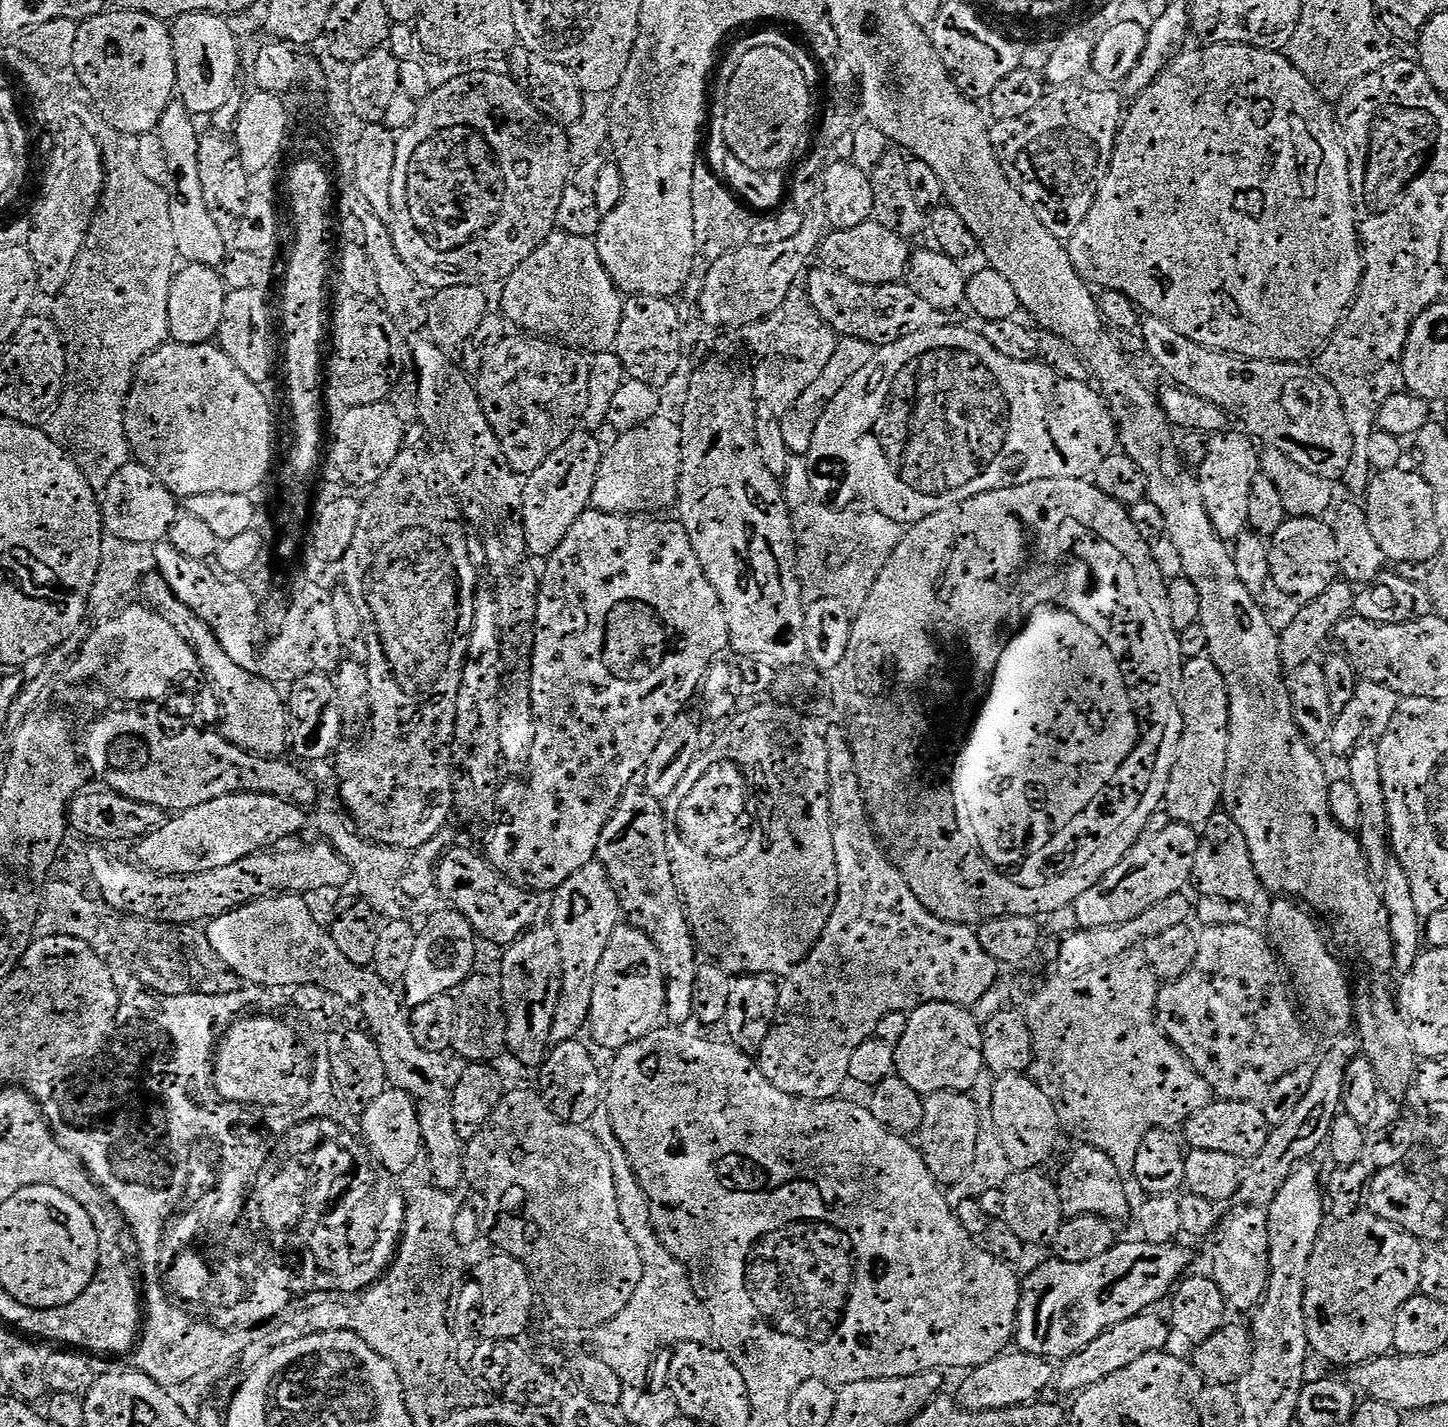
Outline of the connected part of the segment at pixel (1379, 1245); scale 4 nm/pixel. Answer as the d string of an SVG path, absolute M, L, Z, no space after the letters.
M1356 1210L1347 1216L1333 1219L1320 1233L1314 1246L1314 1254L1310 1258L1310 1266L1306 1274L1306 1290L1304 1291L1304 1313L1306 1314L1306 1334L1308 1335L1308 1347L1313 1353L1316 1352L1324 1360L1329 1360L1332 1364L1362 1364L1365 1361L1372 1361L1378 1356L1393 1351L1394 1342L1394 1322L1398 1318L1398 1310L1405 1304L1411 1296L1420 1292L1420 1271L1422 1270L1422 1258L1426 1248L1416 1237L1411 1236L1405 1228L1399 1228L1397 1224L1391 1224L1367 1210Z

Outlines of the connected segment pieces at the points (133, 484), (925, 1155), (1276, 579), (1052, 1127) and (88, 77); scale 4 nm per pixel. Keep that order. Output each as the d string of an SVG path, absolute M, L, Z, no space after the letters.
M129 462L114 474L114 478L110 478L102 493L104 527L116 540L125 540L133 546L155 546L171 533L172 523L178 515L176 504L177 497L151 470L142 463Z
M960 1090L931 1093L924 1101L922 1126L918 1133L918 1150L937 1184L947 1186L959 1182L974 1163L976 1147L978 1147L978 1110L971 1095L963 1096Z
M1314 516L1285 519L1283 526L1270 538L1268 557L1271 587L1299 602L1318 598L1318 594L1322 594L1322 590L1329 588L1340 576L1338 542L1332 533L1332 525Z
M1008 1072L1004 1076L996 1076L991 1085L992 1109L994 1110L994 1126L998 1126L998 1138L1002 1138L1002 1146L1006 1146L1006 1155L1010 1158L1013 1169L1036 1170L1052 1156L1056 1148L1056 1135L1061 1135L1062 1125L1054 1110L1054 1102L1045 1094L1031 1075L1022 1072Z
M105 10L98 16L89 16L79 25L73 46L72 58L78 78L100 108L109 117L113 116L112 124L120 134L143 134L153 131L159 125L162 110L166 110L176 92L176 59L169 25L163 24L158 17L151 16L156 14L148 12Z

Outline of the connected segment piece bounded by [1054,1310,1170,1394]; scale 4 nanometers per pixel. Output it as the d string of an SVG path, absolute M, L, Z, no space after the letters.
M1155 1311L1140 1312L1134 1318L1126 1318L1126 1322L1118 1322L1113 1328L1107 1328L1098 1338L1094 1338L1094 1342L1090 1342L1090 1346L1086 1346L1078 1354L1074 1354L1068 1360L1063 1361L1059 1365L1058 1375L1054 1380L1054 1388L1060 1392L1072 1392L1071 1394L1079 1394L1088 1388L1091 1384L1097 1384L1104 1380L1110 1374L1114 1374L1118 1370L1122 1370L1126 1366L1130 1366L1130 1362L1136 1362L1138 1358L1145 1356L1150 1352L1163 1351L1169 1347L1168 1332L1170 1336L1170 1324L1167 1319L1164 1320L1160 1316L1155 1316Z

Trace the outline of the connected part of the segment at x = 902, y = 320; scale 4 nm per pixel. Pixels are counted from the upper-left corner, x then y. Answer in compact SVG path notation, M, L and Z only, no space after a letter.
M823 267L807 273L806 295L820 317L834 329L837 337L865 340L870 345L883 346L913 331L912 308L921 307L922 304L915 288L904 282L865 284L863 280L854 280L831 267Z

